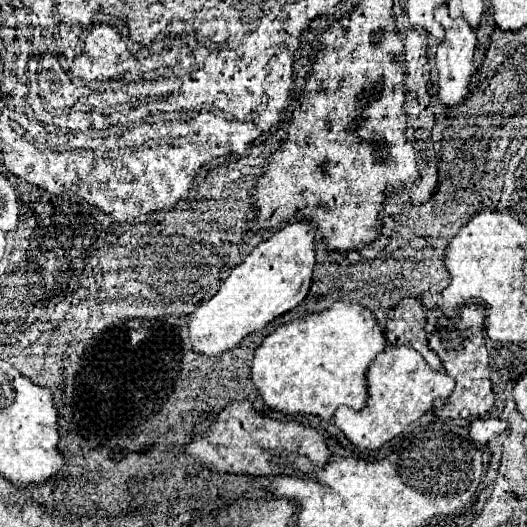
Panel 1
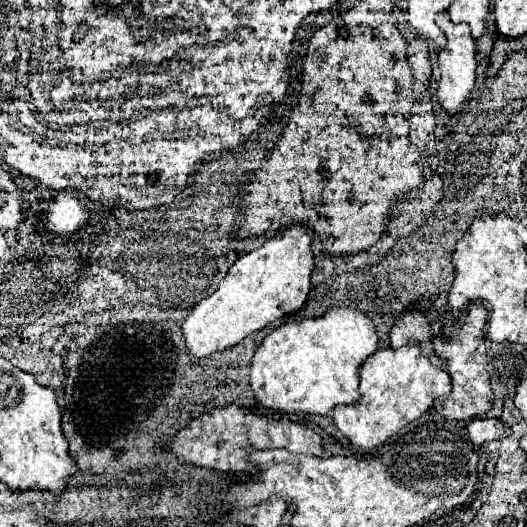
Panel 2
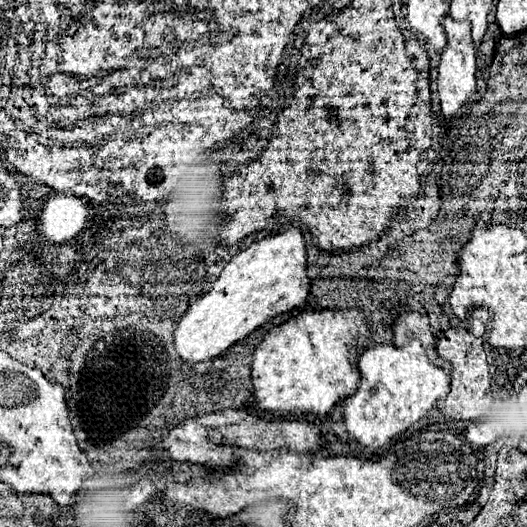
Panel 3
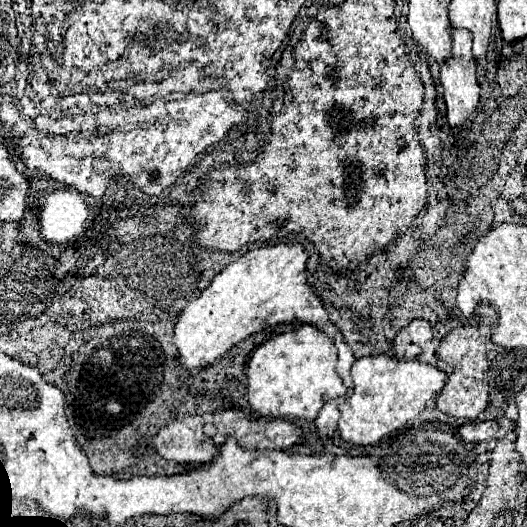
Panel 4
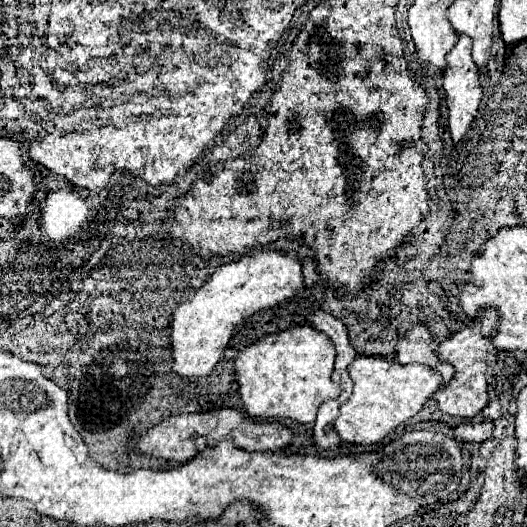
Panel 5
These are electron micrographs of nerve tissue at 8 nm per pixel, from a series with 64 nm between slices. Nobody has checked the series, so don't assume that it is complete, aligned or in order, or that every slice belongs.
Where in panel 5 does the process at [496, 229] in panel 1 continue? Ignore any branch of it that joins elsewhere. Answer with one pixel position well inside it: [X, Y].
[504, 276]

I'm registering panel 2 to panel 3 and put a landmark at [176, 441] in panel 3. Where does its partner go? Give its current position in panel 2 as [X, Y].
[175, 441]

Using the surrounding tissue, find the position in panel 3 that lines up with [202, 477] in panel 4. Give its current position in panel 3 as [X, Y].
[204, 477]

